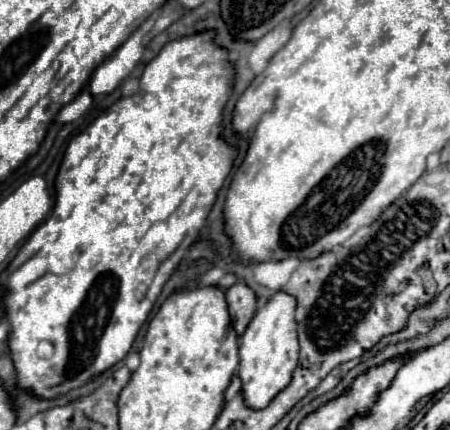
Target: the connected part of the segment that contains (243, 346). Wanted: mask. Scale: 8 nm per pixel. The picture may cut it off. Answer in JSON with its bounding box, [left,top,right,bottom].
[236,292,298,410]

